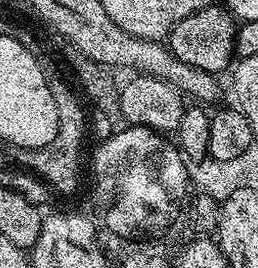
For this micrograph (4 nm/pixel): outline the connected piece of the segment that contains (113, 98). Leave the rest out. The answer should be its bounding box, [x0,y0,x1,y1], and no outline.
[34,39,122,164]

